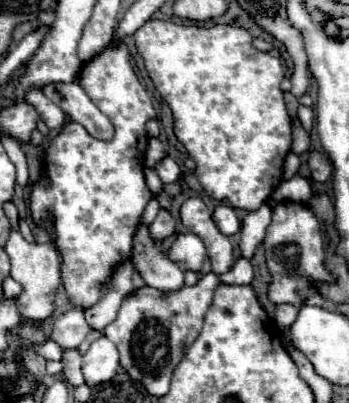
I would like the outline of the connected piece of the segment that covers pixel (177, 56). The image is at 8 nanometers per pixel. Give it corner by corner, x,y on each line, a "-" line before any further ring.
149,19
141,29
137,29
135,33
135,45
137,51
143,59
143,65
147,69
147,75
151,77
155,89
159,91
159,95
167,101
167,105
173,111
173,131
175,137
183,143
183,147
187,149
189,157
195,159
197,167
195,167
195,175
203,187
203,191
217,199
217,201
227,201
229,205
237,207
237,209
245,209
245,211
255,211
259,209
275,191
275,187
281,183
281,173
283,173
283,159
287,157
289,149
291,149
291,117
287,113
285,107
285,99
283,99
283,91
279,89
281,79
283,79
283,65
277,57
257,51
253,47
253,37
247,29
237,27
237,25
213,25
213,27
199,27
199,25
179,25
173,21
159,21
159,19

